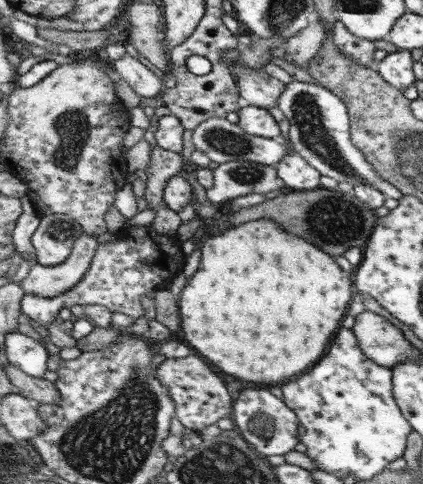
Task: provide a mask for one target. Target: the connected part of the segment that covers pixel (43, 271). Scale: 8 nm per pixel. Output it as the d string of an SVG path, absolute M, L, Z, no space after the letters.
M84 232L77 238L76 243L74 243L73 254L69 256L66 262L56 266L44 266L38 262L36 266L31 268L26 278L20 281L20 286L24 288L27 294L46 298L62 294L64 291L74 288L84 278L86 272L91 268L98 247L98 235Z

